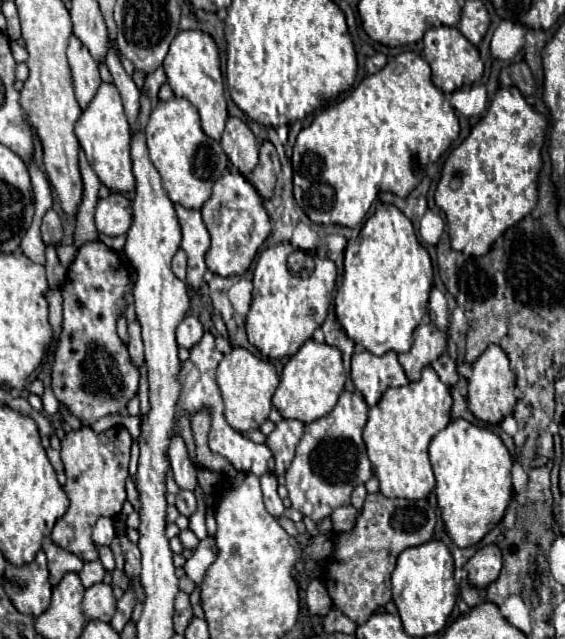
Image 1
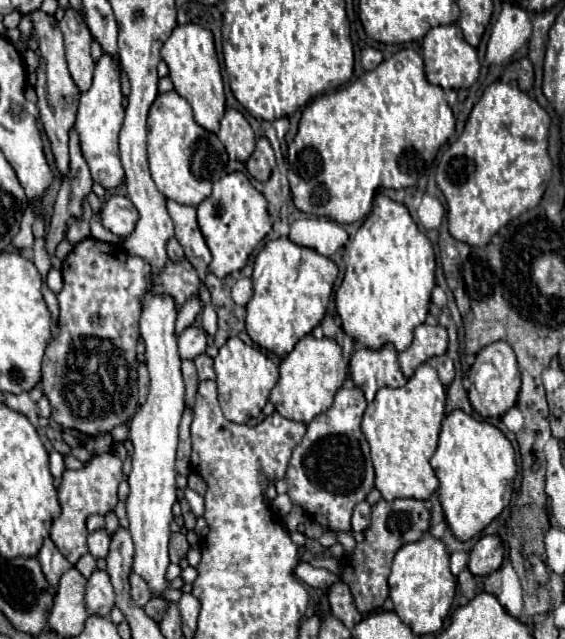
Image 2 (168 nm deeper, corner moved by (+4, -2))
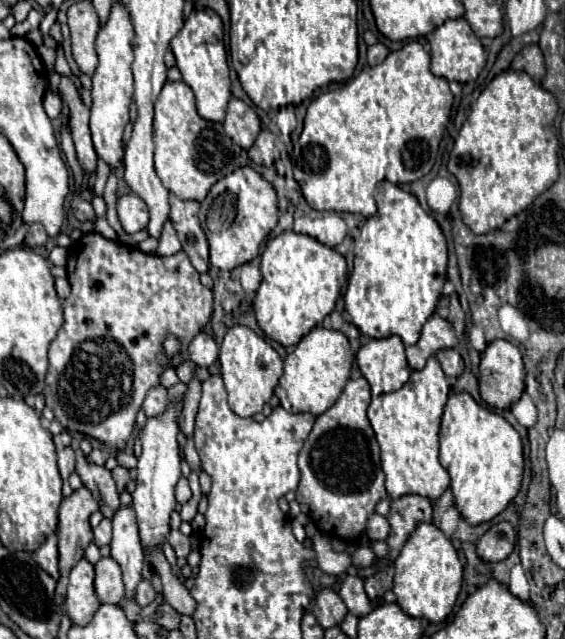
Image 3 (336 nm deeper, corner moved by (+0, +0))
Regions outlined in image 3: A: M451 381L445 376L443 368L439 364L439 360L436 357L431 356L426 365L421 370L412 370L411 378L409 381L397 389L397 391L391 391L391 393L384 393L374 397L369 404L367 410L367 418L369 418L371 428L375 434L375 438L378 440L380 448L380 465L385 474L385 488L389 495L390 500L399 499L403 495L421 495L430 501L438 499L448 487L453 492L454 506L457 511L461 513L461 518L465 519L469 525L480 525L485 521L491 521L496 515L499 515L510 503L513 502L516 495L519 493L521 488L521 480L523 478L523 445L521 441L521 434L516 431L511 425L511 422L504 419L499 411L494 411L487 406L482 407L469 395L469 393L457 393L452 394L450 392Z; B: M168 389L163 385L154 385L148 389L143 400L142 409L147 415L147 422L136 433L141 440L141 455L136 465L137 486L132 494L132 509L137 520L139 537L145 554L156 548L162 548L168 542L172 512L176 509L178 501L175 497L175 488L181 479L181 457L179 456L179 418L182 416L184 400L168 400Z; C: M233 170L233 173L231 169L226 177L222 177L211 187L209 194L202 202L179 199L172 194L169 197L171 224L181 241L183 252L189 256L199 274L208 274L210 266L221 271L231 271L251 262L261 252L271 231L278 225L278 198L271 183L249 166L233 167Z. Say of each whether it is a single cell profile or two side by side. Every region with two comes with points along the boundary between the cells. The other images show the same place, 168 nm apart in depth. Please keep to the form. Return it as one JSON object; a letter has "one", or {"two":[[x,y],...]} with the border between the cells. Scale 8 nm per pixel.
{"A":{"two":[[451,393],[442,410],[437,456],[438,462],[449,475],[450,486]]},"B":{"two":[[168,400],[161,412],[147,418]]},"C":{"two":[[200,202],[197,217],[208,242],[210,265]]}}

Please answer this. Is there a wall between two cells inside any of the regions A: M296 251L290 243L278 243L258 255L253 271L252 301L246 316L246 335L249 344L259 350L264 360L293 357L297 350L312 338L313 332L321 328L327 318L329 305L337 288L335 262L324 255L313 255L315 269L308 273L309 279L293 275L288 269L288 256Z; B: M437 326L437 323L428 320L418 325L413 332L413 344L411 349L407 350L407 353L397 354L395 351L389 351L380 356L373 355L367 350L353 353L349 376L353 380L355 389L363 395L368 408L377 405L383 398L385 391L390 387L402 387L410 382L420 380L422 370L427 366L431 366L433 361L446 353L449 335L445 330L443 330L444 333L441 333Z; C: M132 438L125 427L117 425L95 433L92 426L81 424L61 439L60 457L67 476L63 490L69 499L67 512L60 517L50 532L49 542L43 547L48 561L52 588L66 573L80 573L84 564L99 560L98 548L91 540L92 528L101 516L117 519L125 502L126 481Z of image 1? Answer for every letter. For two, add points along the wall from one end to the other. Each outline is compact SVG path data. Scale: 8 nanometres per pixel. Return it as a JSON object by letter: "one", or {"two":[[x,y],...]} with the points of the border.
{"A":"one","B":{"two":[[398,354],[397,360],[406,378],[410,381]]},"C":{"two":[[49,541],[51,540],[73,552],[84,563]]}}

